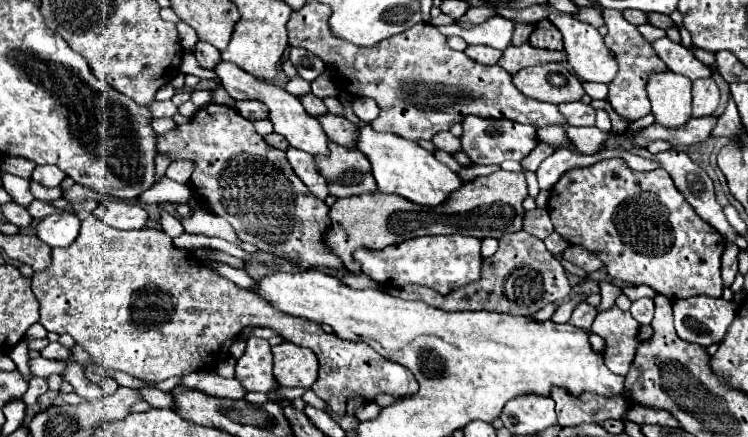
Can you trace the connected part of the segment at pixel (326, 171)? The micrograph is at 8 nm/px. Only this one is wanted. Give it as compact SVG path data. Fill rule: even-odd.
M330 142L330 156L314 156L320 174L328 180L330 194L346 198L362 192L376 192L372 166L360 150L348 150Z

